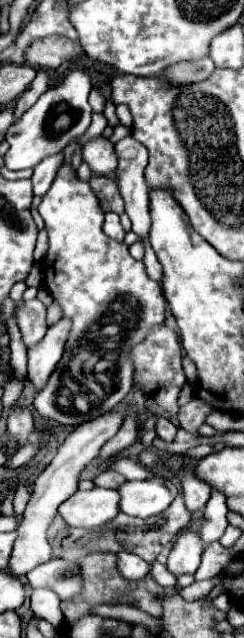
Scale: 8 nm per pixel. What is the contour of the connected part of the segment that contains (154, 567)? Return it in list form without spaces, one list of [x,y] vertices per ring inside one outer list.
[[[153,562],[151,564],[151,570],[149,570],[149,574],[161,584],[161,586],[165,586],[165,588],[173,588],[175,586],[175,574],[171,574],[169,570],[167,570],[167,566],[163,566],[163,564],[159,564],[159,562]]]

